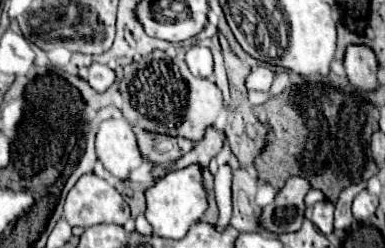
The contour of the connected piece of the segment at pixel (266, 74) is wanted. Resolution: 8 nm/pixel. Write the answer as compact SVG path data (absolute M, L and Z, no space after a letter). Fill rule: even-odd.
M259 65L259 67L251 69L251 75L247 77L247 89L255 89L255 91L269 89L273 83L273 77L275 77L275 73L271 71L271 67Z

